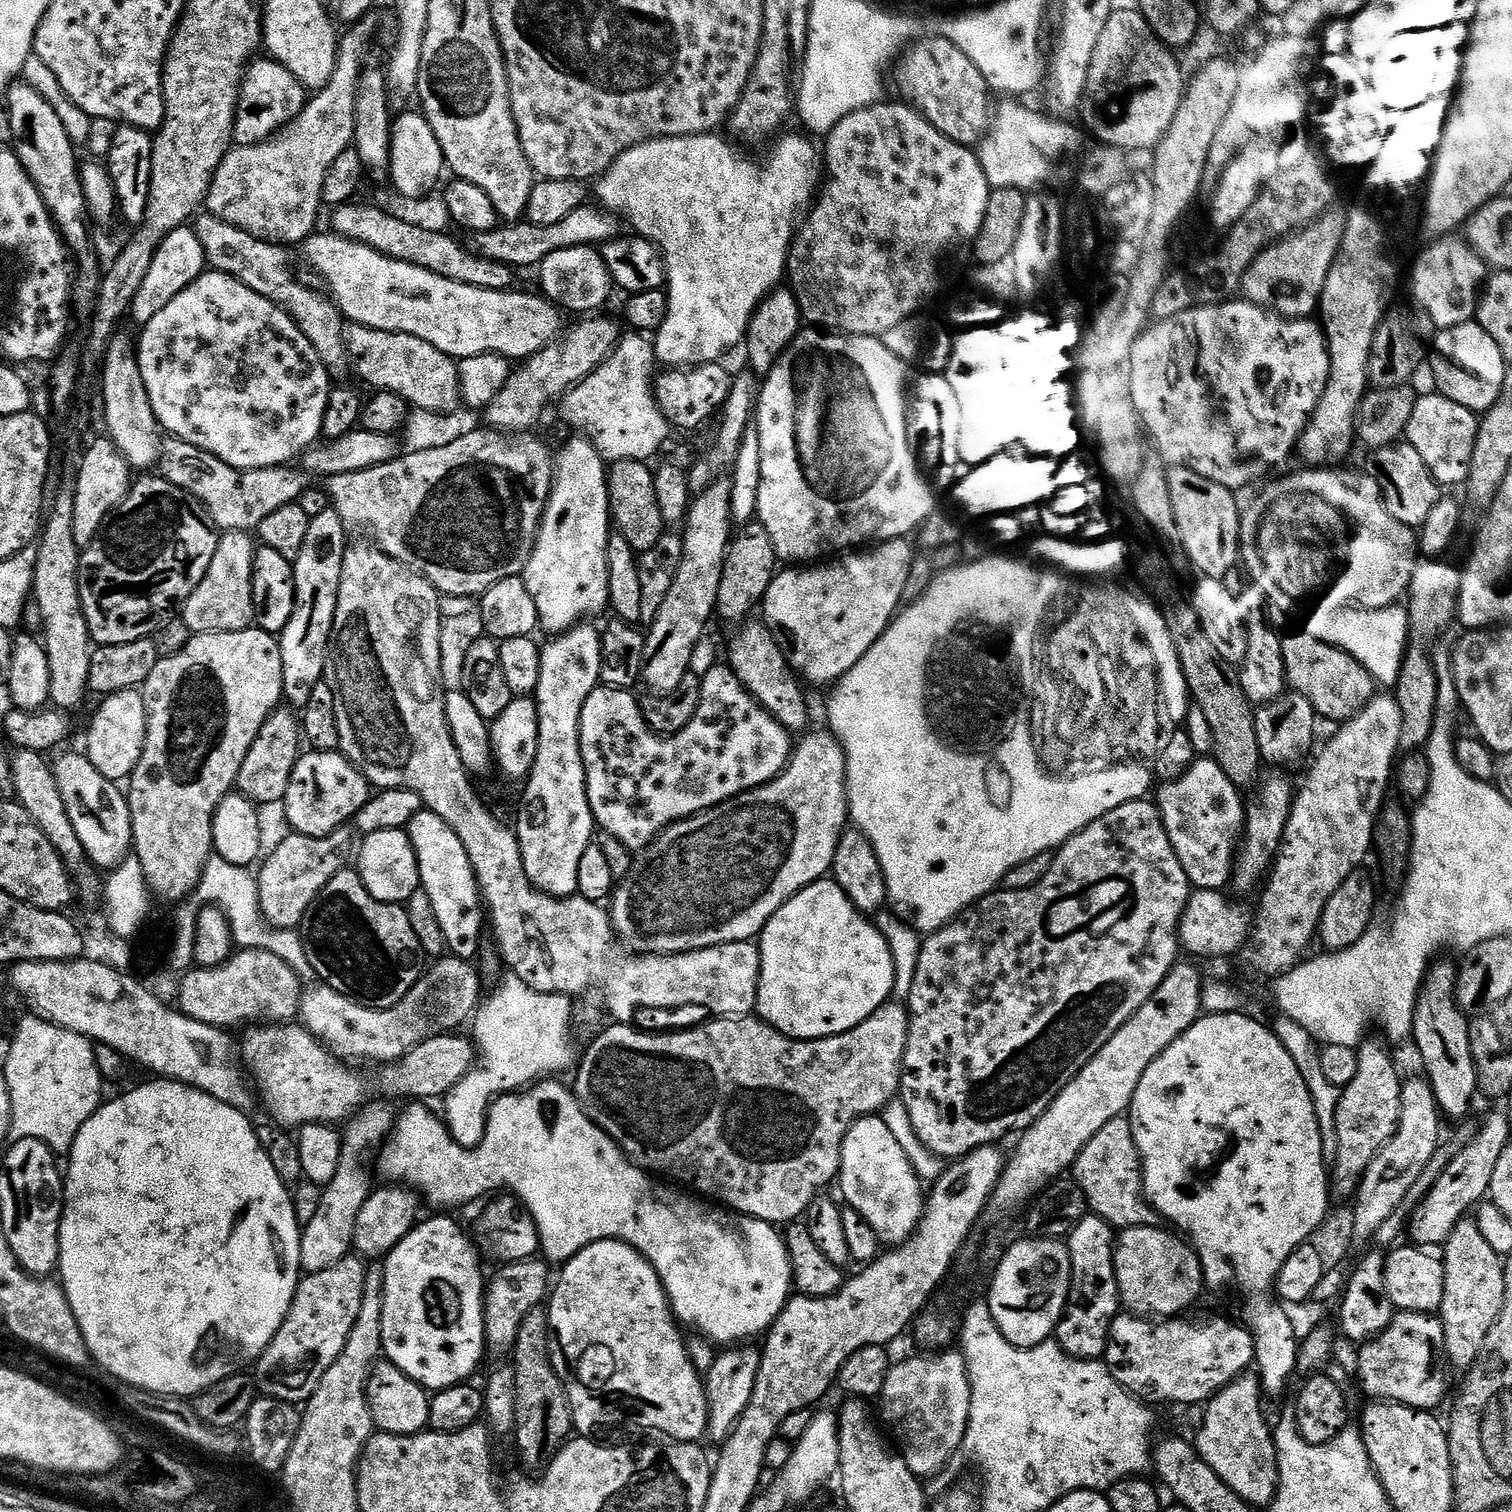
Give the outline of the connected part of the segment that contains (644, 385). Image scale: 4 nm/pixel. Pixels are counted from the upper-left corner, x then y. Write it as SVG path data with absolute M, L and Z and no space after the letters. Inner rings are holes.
M644 334L621 335L612 356L602 362L596 372L592 372L580 384L577 384L570 399L563 405L563 423L568 428L571 428L573 424L588 424L588 428L600 428L600 432L674 432L672 423L664 417L656 401L654 377L657 372L655 343Z

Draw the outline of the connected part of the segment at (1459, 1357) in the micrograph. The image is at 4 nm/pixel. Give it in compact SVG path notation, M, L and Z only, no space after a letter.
M1474 1214L1459 1221L1442 1251L1446 1290L1438 1314L1446 1330L1446 1342L1453 1365L1457 1369L1468 1368L1477 1360L1486 1338L1498 1324L1505 1294L1505 1261L1484 1238L1477 1215Z

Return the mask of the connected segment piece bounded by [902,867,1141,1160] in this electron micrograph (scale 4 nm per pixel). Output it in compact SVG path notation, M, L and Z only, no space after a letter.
M1049 867L1046 874L1031 885L1032 896L1036 896L1036 900L1032 900L1032 908L1028 908L1028 886L1018 887L1017 892L1000 890L995 893L988 913L969 932L964 932L959 936L954 930L955 927L949 926L944 931L929 935L925 939L928 941L925 942L924 949L920 952L920 977L917 978L916 989L912 992L912 1008L910 1007L910 1023L908 1025L908 1053L904 1056L902 1065L904 1071L902 1084L905 1089L909 1088L913 1092L912 1128L916 1131L917 1138L936 1156L946 1156L948 1160L968 1158L979 1148L995 1145L995 1140L1010 1135L1012 1131L1016 1131L1016 1134L1023 1133L1026 1128L1046 1114L1049 1106L1062 1094L1067 1084L1075 1079L1079 1072L1111 1039L1115 1038L1123 1027L1131 1025L1135 1021L1135 1016L1138 1016L1141 1011L1137 1004L1024 1004L1024 956L1032 956L1032 968L1036 968L1036 964L1040 964L1040 960L1044 960L1044 964L1040 964L1040 968L1036 968L1036 972L1040 972L1040 976L1032 976L1032 980L1040 980L1040 984L1032 984L1032 988L1040 988L1040 996L1044 996L1044 992L1048 992L1048 984L1044 984L1044 968L1052 968L1052 972L1056 972L1056 984L1060 984L1060 988L1092 988L1092 992L1072 992L1072 996L1084 996L1084 1000L1116 1000L1116 992L1112 992L1112 988L1116 988L1116 983L1108 984L1108 976L1112 976L1112 981L1116 980L1114 972L1119 967L1116 963L1116 952L1110 942L1102 944L1102 934L1104 934L1104 930L1108 932L1108 920L1104 920L1104 924L1100 924L1100 916L1092 916L1092 912L1084 912L1084 908L1080 908L1080 912L1072 912L1072 916L1068 916L1068 904L1064 904L1064 896L1056 896L1056 900L1052 900L1052 908L1048 908L1048 912L1052 912L1052 916L1044 916L1044 912L1040 912L1040 908L1044 908L1044 904L1040 904L1040 892L1044 892L1044 887L1048 885L1048 892L1064 892L1061 882L1054 880L1058 878L1054 869Z

